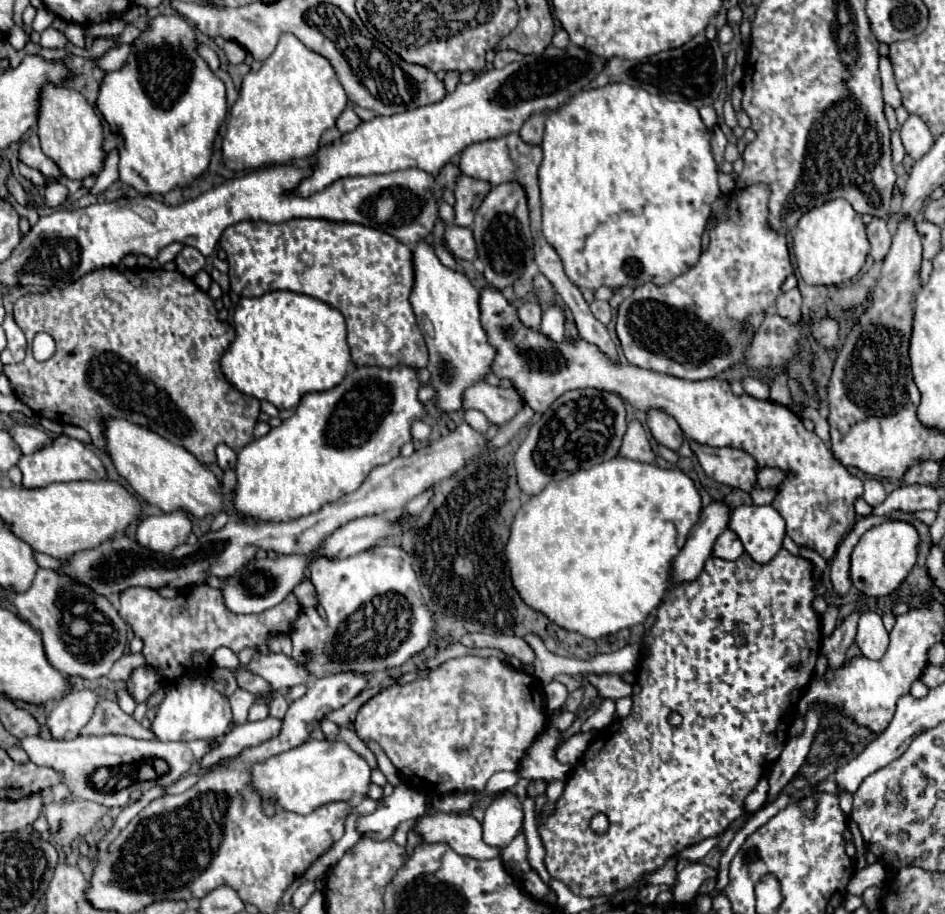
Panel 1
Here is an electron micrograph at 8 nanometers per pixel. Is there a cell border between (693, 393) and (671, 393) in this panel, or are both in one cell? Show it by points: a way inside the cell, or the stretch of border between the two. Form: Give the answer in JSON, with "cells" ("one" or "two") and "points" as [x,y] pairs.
{"cells":"one","points":[[682,392]]}

